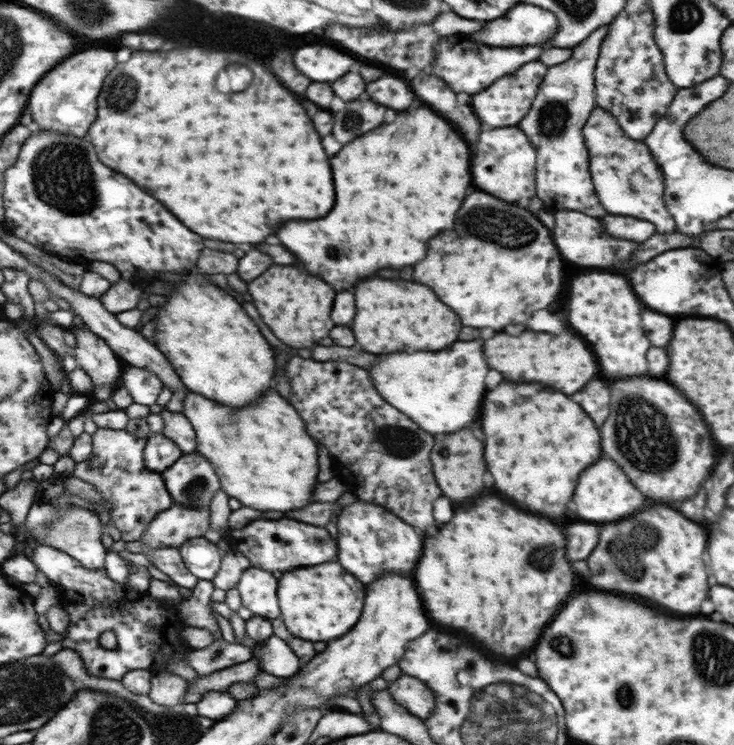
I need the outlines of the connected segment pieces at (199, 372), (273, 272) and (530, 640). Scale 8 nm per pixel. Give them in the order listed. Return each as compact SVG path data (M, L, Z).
M197 268L191 270L189 280L177 290L179 296L171 294L169 302L161 306L155 322L157 334L151 342L171 360L189 390L223 402L223 406L251 406L269 390L275 374L275 354L231 296L207 282Z
M271 266L247 284L247 292L267 328L291 348L310 348L317 340L325 338L333 326L329 310L335 292L319 278L313 278L297 268Z
M495 496L459 504L451 522L439 530L439 538L425 538L423 542L427 542L427 550L423 550L423 562L419 562L419 570L413 576L423 602L427 602L431 622L451 632L463 632L463 636L477 640L499 660L519 656L529 650L527 646L533 648L545 624L571 592L571 570L565 560L565 542L559 528L547 518L521 512Z

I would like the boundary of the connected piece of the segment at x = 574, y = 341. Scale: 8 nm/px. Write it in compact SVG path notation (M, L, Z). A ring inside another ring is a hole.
M521 332L519 336L495 334L483 342L487 358L491 358L491 370L501 372L505 380L511 382L539 382L559 390L561 394L577 392L595 374L597 366L585 344L573 334L541 334L541 332Z

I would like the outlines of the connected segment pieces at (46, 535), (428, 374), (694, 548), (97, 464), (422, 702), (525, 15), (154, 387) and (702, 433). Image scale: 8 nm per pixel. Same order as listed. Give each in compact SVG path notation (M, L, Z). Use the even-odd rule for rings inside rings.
M53 505L33 506L31 516L27 522L29 530L33 532L31 536L38 540L39 545L51 546L57 548L77 561L81 562L84 567L93 570L99 570L106 565L108 550L101 544L101 536L105 532L101 518L95 512L89 512L85 508L71 508L69 511L57 511ZM43 530L43 532L39 532Z
M481 340L453 342L441 352L385 354L379 356L377 364L371 368L375 390L379 390L391 406L407 414L407 418L419 422L429 434L455 432L477 418L485 394L485 374L487 364L481 354Z
M661 504L649 506L627 520L603 524L598 540L585 559L595 590L623 594L677 614L695 614L707 598L707 574L701 560L707 536L679 512Z
M98 428L93 434L93 452L91 458L77 463L73 478L80 478L81 481L97 487L101 495L112 505L109 510L111 521L121 530L122 540L125 542L139 541L143 538L143 533L147 532L147 527L154 521L160 513L170 510L175 505L170 491L166 487L166 479L159 471L151 470L146 465L146 446L148 438L137 438L135 434L127 430L115 430L111 428Z
M405 674L394 680L387 690L391 692L395 703L401 704L413 716L420 719L425 719L434 713L435 697L426 683Z
M517 4L503 18L487 22L481 30L469 34L469 40L475 44L509 48L509 46L541 45L553 36L555 16L547 10L529 4Z
M125 365L120 384L129 392L134 402L147 406L157 404L157 398L165 386L155 372L136 365Z
M645 376L611 384L611 418L603 422L603 454L615 458L649 500L673 503L692 498L717 460L697 410L673 386Z

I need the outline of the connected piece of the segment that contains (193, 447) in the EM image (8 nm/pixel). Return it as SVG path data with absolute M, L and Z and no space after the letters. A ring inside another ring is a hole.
M163 409L161 412L165 419L165 430L163 434L175 441L184 454L198 452L197 432L193 423L183 414L183 412L171 412Z

